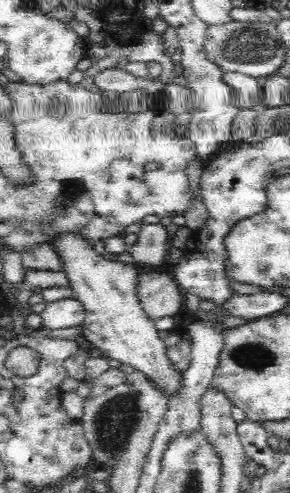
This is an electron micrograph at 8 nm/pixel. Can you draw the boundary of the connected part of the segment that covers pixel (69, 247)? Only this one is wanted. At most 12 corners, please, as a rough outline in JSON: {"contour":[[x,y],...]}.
{"contour":[[76,235],[51,246],[83,335],[167,401],[184,371],[137,299],[137,269]]}

